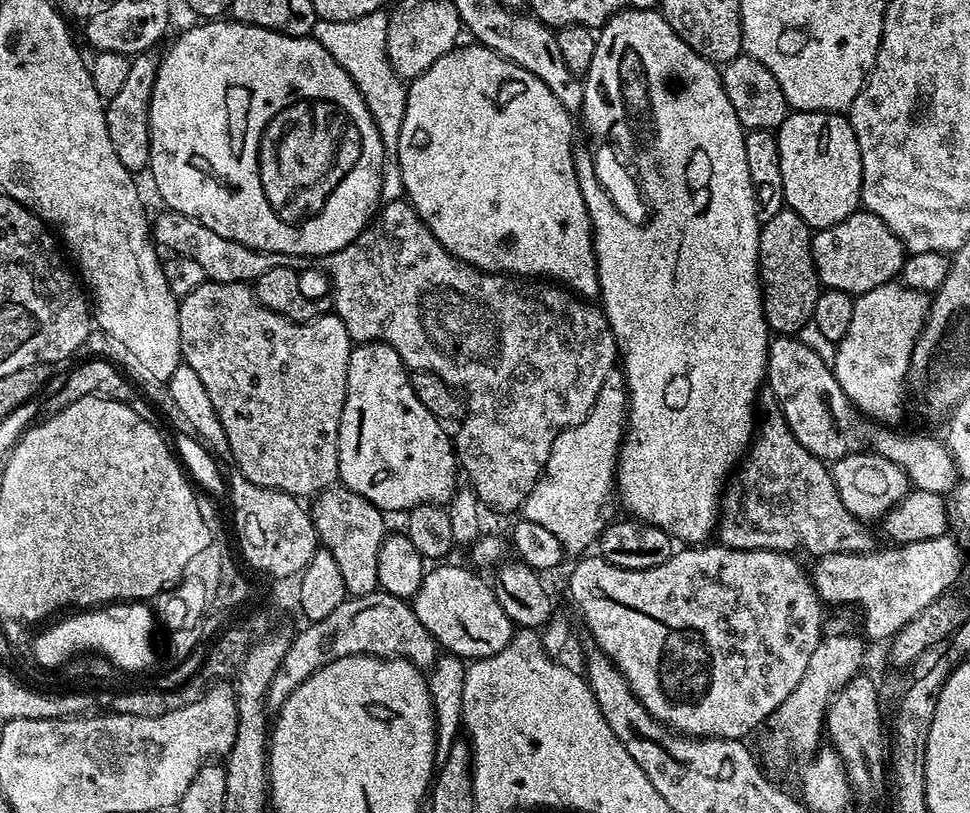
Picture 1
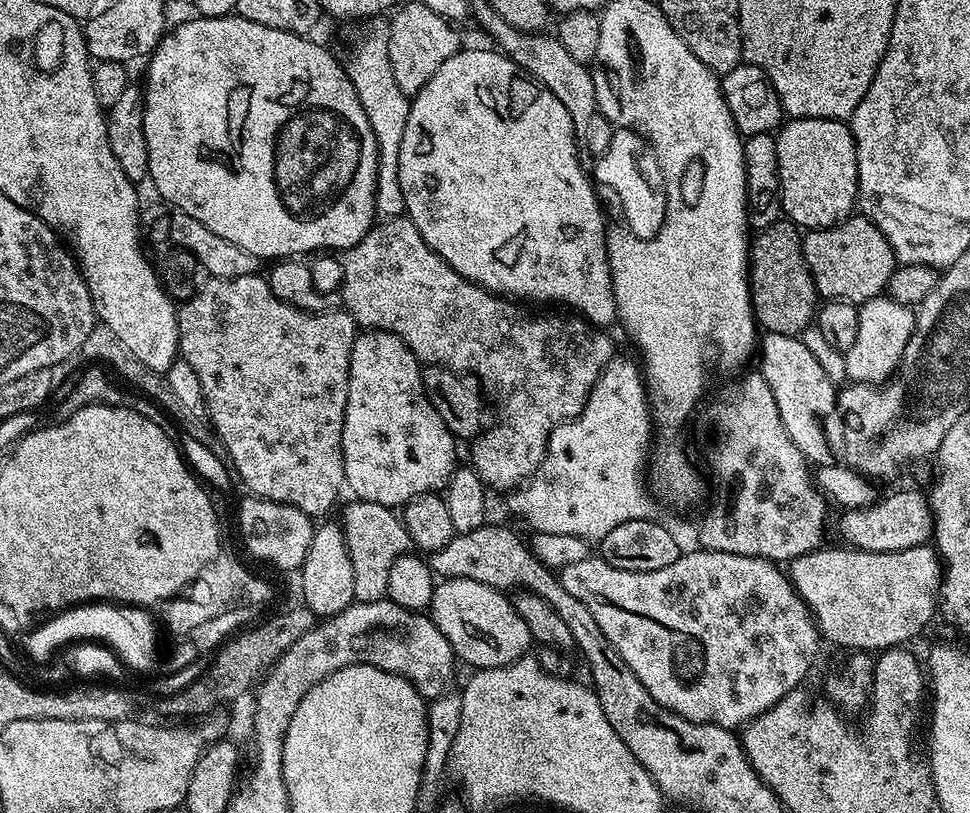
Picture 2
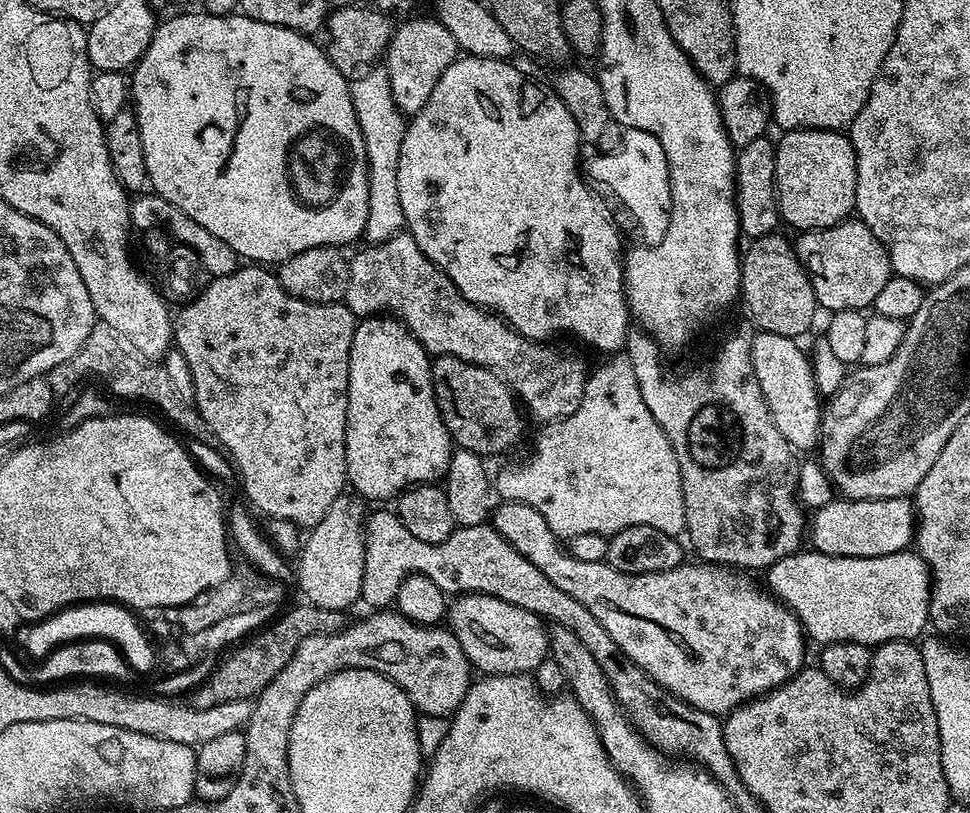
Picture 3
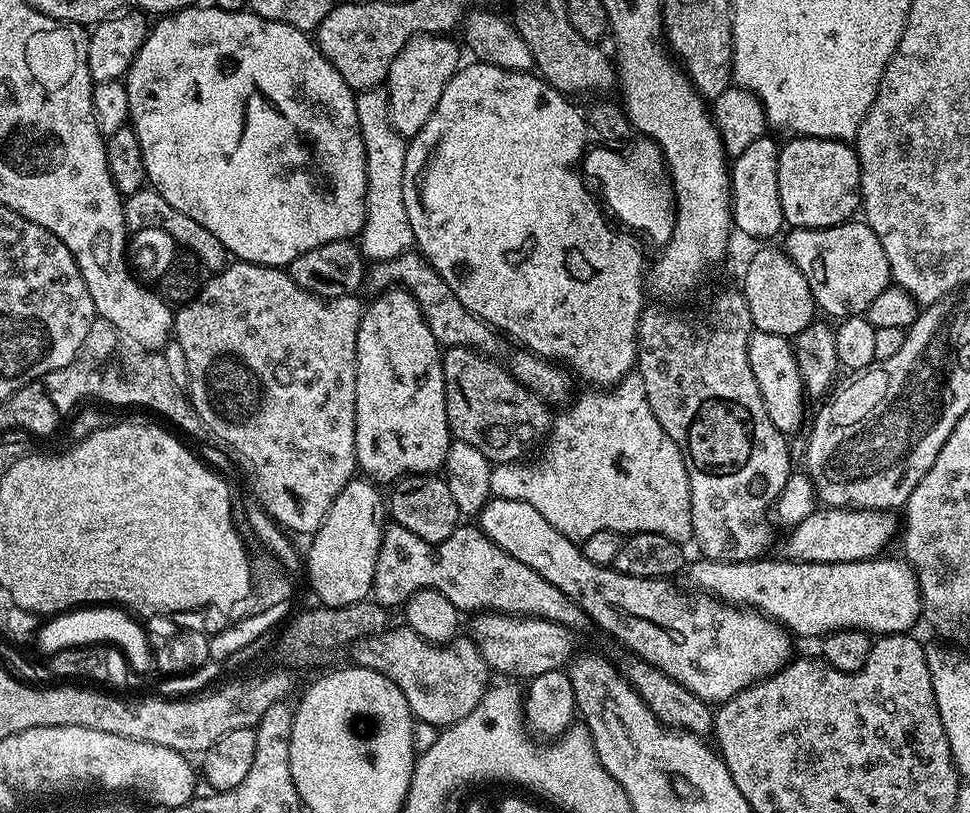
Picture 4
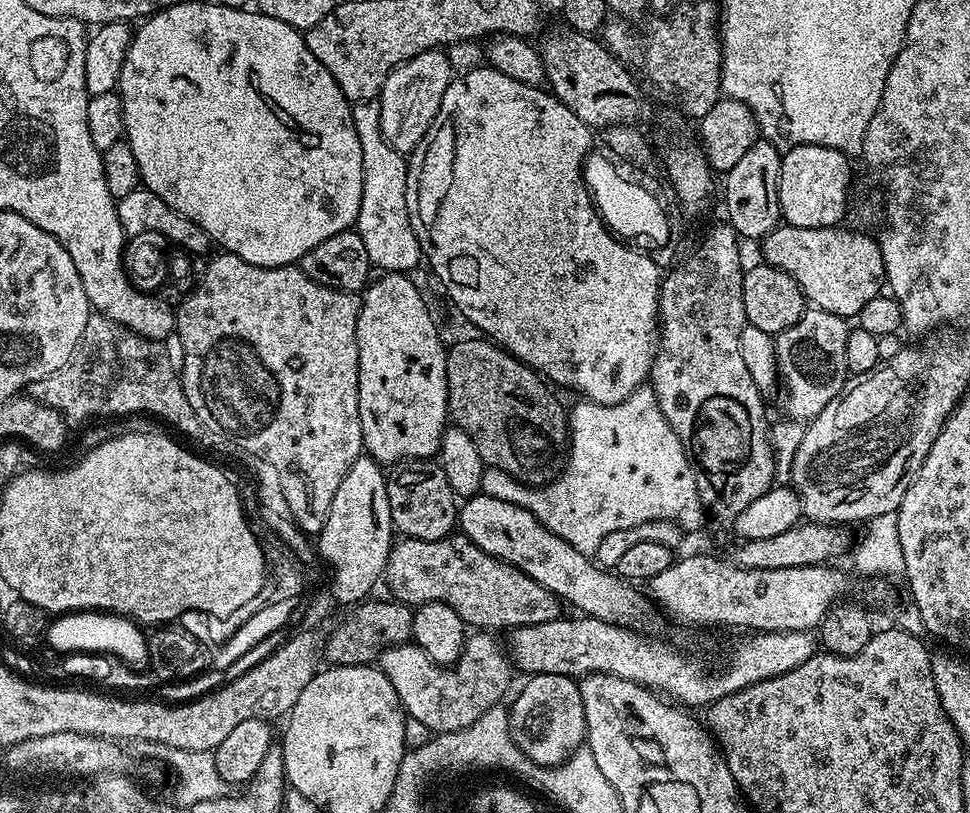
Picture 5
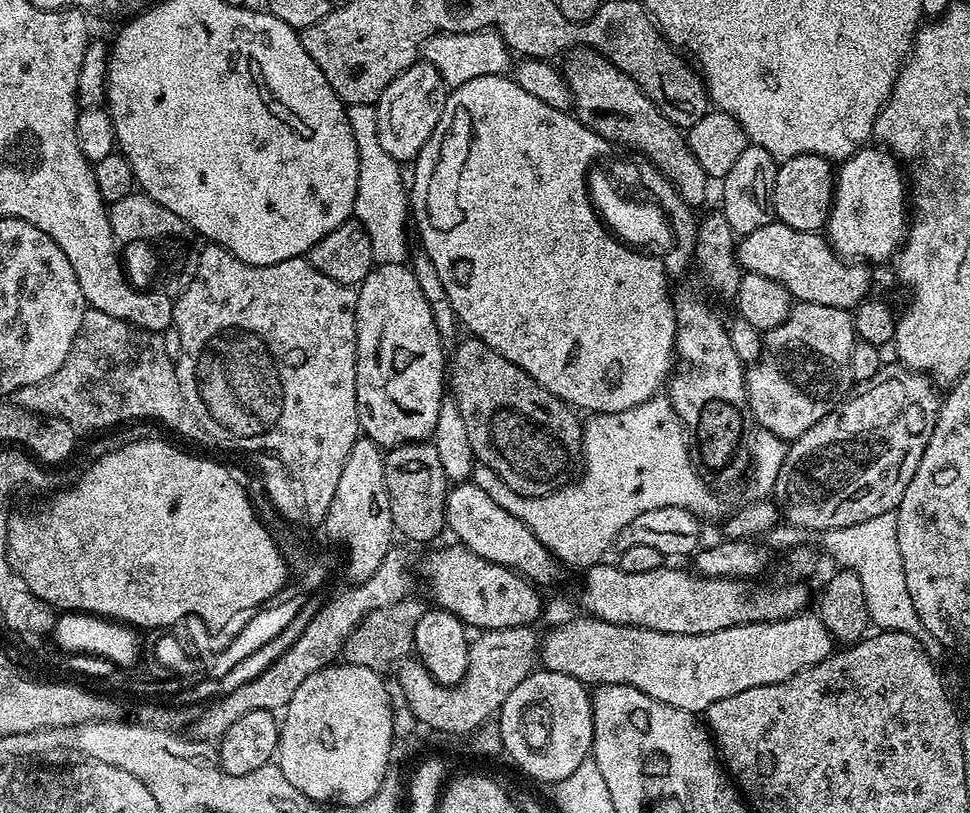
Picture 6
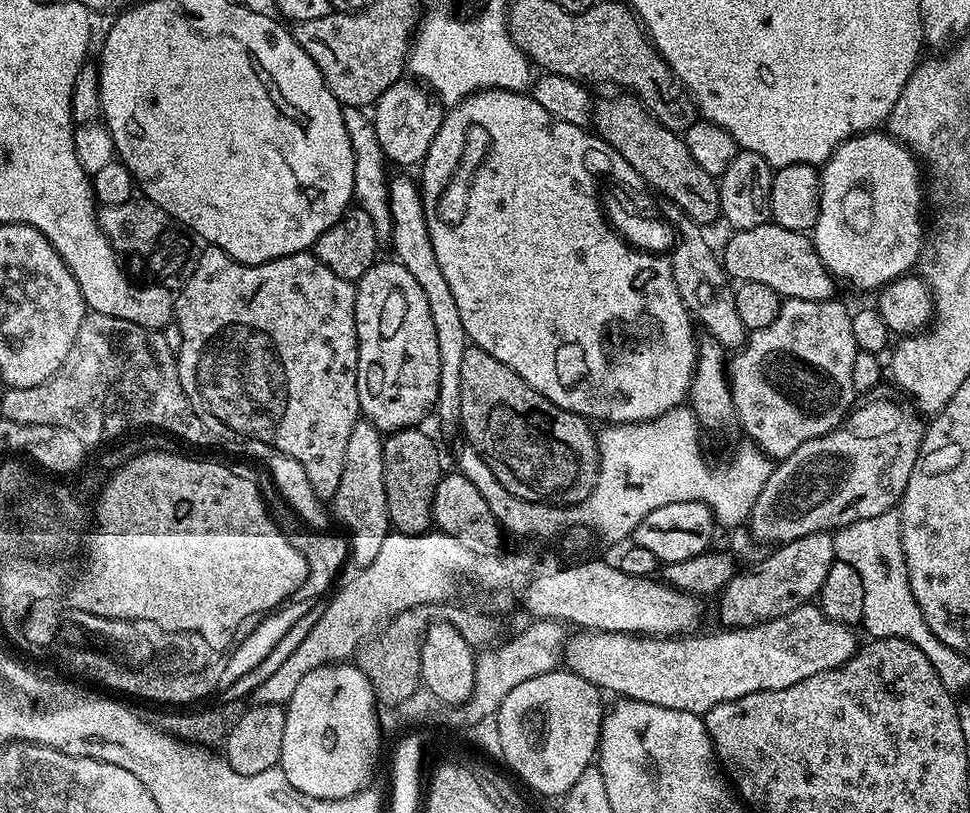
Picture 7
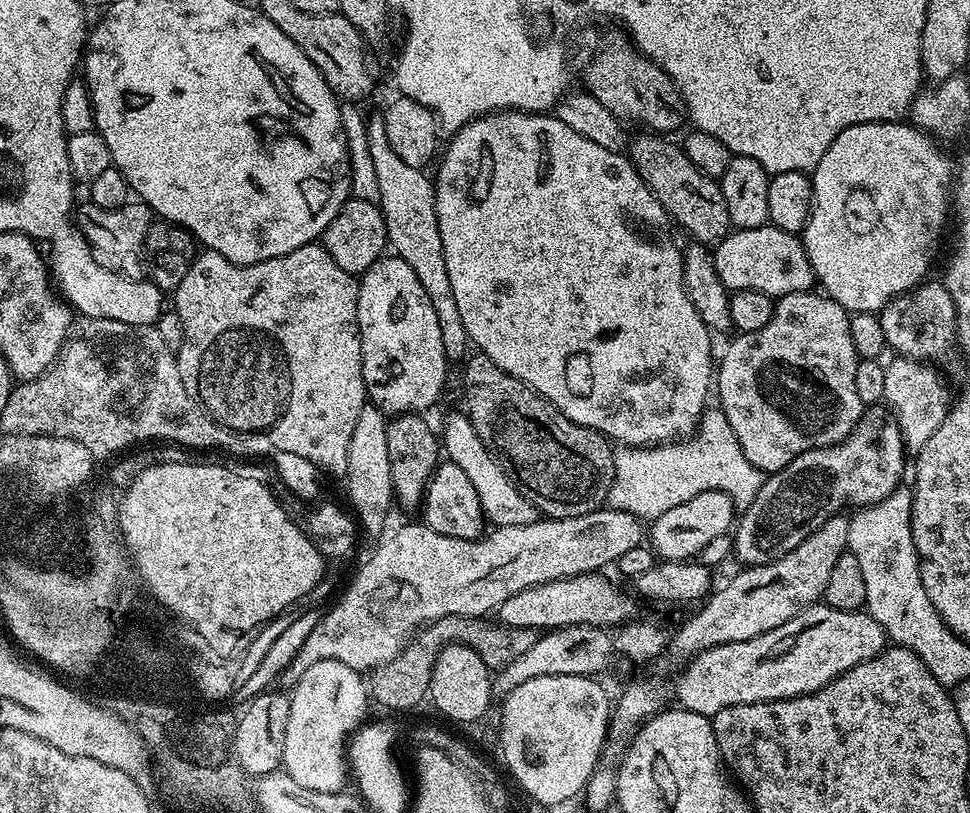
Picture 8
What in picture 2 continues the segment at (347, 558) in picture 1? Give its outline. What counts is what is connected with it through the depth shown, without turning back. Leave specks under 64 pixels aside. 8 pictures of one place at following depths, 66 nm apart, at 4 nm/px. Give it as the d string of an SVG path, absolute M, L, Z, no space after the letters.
M359 498L351 502L353 504L346 505L344 513L338 517L338 523L344 530L350 566L354 566L354 601L358 604L378 602L385 599L390 566L394 566L398 556L409 555L414 545L403 519L393 509Z

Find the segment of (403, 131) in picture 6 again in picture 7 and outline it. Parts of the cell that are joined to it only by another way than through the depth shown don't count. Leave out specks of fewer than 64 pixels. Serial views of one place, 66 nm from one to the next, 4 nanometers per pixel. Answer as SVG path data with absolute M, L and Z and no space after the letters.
M401 78L376 99L374 111L376 118L374 114L371 124L385 157L393 165L423 165L430 142L434 142L434 134L438 134L438 126L442 126L444 121L445 109L439 99L423 83L412 78Z

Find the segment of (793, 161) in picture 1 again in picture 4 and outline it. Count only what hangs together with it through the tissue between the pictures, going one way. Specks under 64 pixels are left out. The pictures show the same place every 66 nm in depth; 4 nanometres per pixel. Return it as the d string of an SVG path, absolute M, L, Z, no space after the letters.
M797 136L789 139L780 149L778 158L778 194L782 198L782 214L785 225L792 228L829 228L846 224L857 215L860 203L860 159L856 156L855 147L851 143L842 140L827 140L826 138L810 138L809 136Z

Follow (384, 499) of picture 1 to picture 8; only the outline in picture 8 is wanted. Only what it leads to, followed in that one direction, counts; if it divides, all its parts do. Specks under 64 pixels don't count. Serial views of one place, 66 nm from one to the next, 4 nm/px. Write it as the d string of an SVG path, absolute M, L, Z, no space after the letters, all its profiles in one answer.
M385 254L375 260L359 277L358 314L362 346L362 378L367 403L372 404L389 417L405 414L420 414L440 396L444 379L448 376L450 361L442 344L438 317L430 306L429 295L422 290L417 275L398 255Z

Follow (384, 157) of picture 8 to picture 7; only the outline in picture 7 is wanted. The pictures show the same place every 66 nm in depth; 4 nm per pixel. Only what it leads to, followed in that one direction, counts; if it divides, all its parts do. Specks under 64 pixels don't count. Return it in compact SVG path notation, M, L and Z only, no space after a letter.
M393 175L388 183L389 208L391 212L392 233L390 244L394 248L393 255L406 270L417 279L429 303L430 316L434 323L434 334L437 335L439 360L439 392L434 409L435 415L442 425L457 427L461 418L461 372L462 359L469 345L469 339L462 326L458 304L454 302L454 294L450 286L446 286L442 268L435 257L434 246L430 241L429 227L426 224L424 203L421 200L419 185L404 176Z

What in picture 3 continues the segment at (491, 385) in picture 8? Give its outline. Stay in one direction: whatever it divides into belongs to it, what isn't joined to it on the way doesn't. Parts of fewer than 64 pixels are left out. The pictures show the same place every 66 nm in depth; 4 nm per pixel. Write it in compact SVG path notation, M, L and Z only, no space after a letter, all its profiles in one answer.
M438 356L432 360L432 385L434 398L438 402L438 410L442 414L446 430L461 449L468 449L476 452L480 457L489 458L515 446L516 439L524 428L523 422L520 421L521 409L512 389L492 369L471 364L462 358Z

